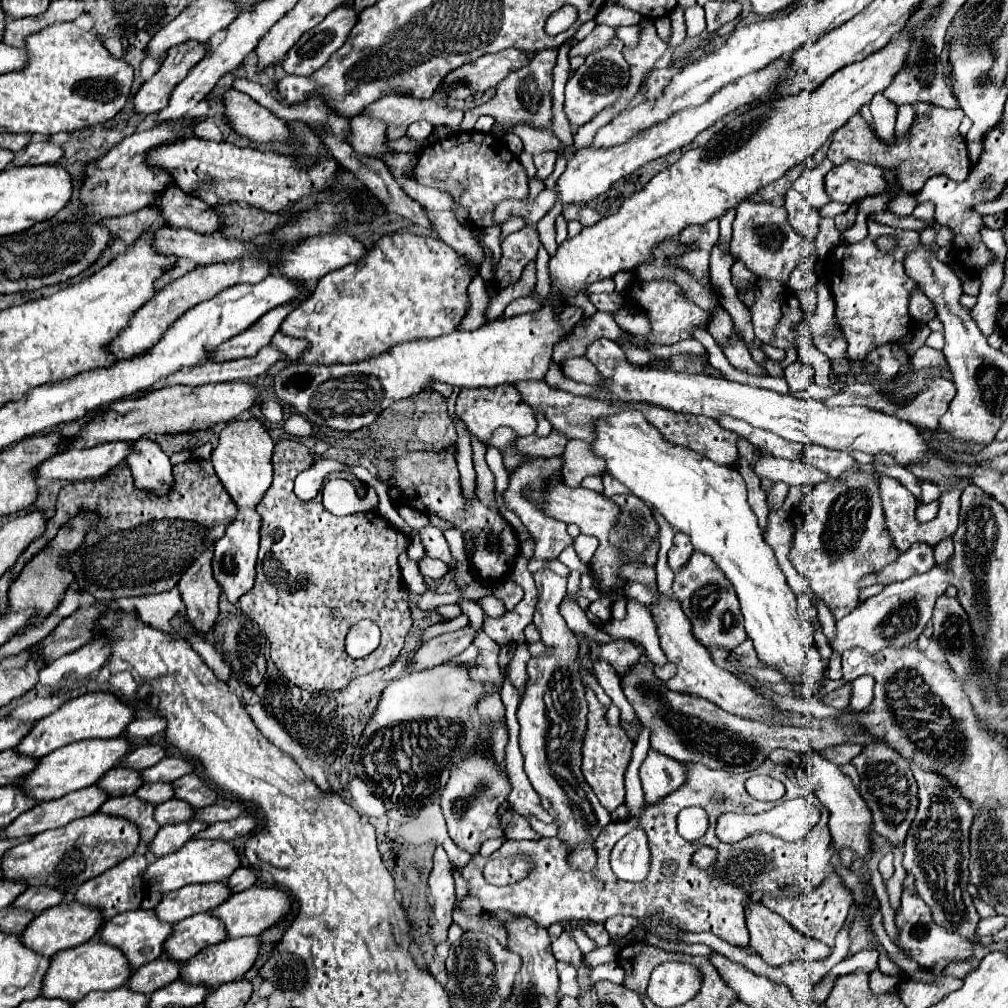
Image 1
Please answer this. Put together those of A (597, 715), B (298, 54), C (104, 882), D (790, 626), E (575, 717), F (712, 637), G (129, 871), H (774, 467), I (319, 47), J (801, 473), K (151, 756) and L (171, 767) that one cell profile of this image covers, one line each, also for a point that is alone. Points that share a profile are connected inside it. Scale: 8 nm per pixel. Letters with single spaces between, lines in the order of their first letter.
A
B I
C G
D
E
F
H J
K
L

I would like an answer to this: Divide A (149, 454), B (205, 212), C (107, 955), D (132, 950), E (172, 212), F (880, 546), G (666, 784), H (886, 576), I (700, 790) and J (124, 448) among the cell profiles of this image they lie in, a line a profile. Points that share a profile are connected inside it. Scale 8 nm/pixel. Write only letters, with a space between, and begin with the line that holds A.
A
B E
C
D
F
G
H
I
J

